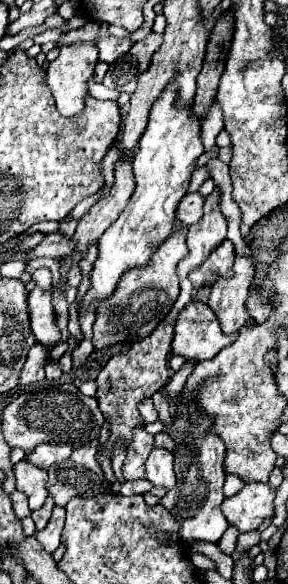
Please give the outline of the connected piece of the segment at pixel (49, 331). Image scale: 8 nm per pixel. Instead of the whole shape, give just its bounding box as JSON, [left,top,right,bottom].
[28,286,60,366]

